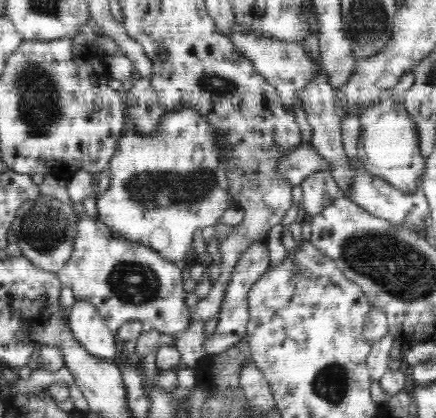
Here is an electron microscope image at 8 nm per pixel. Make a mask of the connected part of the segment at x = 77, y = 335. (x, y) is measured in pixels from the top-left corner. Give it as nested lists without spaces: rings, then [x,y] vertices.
[[[77,301],[69,315],[69,327],[73,338],[96,358],[116,361],[117,335],[99,316],[96,306],[87,301]]]

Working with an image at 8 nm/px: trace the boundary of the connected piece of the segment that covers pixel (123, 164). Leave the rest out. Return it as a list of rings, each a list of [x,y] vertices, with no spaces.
[[[190,108],[166,112],[153,129],[152,136],[142,136],[135,127],[128,125],[108,164],[109,187],[104,193],[96,193],[98,220],[119,236],[160,252],[169,262],[185,261],[196,230],[216,226],[227,208],[237,208],[229,195],[229,168],[220,154],[224,151],[223,144],[215,134],[204,117]]]

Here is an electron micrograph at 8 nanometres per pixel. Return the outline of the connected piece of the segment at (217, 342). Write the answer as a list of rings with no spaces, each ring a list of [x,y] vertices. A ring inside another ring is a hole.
[[[267,239],[252,244],[240,256],[240,261],[234,268],[230,283],[226,286],[223,304],[218,314],[218,324],[210,337],[204,339],[204,350],[206,354],[220,354],[228,348],[232,348],[236,342],[246,335],[249,322],[248,296],[252,286],[268,270],[270,270],[270,256]]]

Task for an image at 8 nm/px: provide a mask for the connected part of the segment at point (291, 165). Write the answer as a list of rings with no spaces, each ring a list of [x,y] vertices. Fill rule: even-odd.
[[[302,144],[278,160],[278,171],[294,187],[300,185],[310,174],[320,170],[328,171],[328,168],[328,161],[311,144]]]

